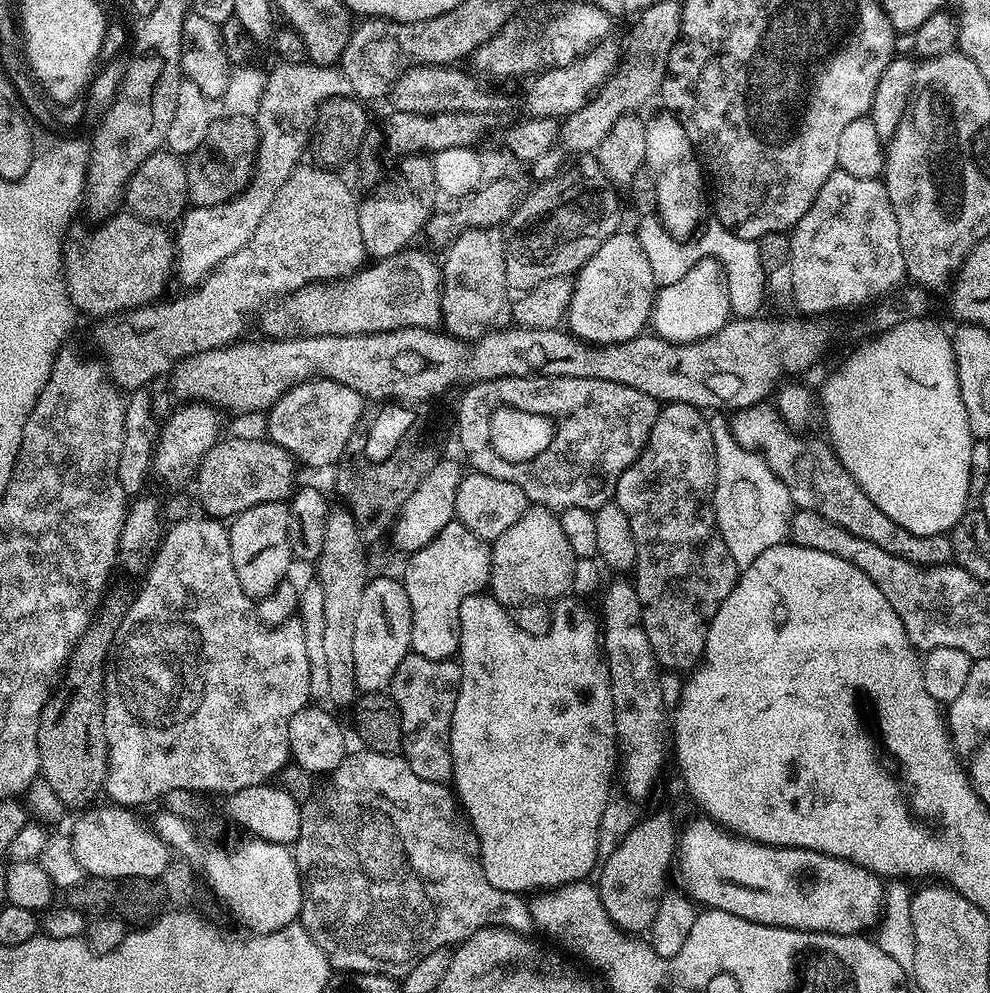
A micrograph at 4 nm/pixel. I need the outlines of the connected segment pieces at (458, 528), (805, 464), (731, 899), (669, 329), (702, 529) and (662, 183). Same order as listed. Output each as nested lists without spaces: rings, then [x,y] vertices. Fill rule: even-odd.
[[[453,518],[449,524],[442,526],[438,534],[426,546],[407,557],[408,565],[404,568],[402,583],[406,598],[410,598],[412,611],[412,652],[422,658],[450,660],[460,650],[460,611],[466,598],[483,593],[492,579],[492,550],[489,541],[478,538],[474,530]]]
[[[771,403],[756,404],[753,408],[741,408],[731,417],[730,427],[736,440],[745,448],[751,448],[760,453],[764,460],[774,470],[774,474],[786,486],[793,505],[797,509],[805,508],[838,522],[850,534],[866,538],[874,542],[874,546],[882,546],[894,556],[901,556],[915,564],[931,566],[946,564],[953,559],[952,541],[947,535],[919,536],[910,534],[910,530],[902,530],[898,522],[890,522],[870,498],[858,486],[858,482],[840,465],[829,452],[811,452],[796,436],[791,436],[790,427]]]
[[[703,818],[704,820],[692,820],[678,836],[678,868],[684,878],[683,891],[689,897],[694,898],[697,905],[705,909],[717,908],[726,910],[738,918],[746,918],[750,922],[758,922],[766,926],[778,926],[779,928],[797,928],[807,932],[829,932],[830,934],[842,934],[843,936],[858,936],[861,934],[871,933],[871,928],[875,929],[882,920],[882,905],[884,902],[885,885],[881,877],[876,876],[870,870],[858,866],[849,860],[834,858],[830,854],[822,854],[818,850],[806,850],[805,848],[771,848],[768,844],[759,844],[753,840],[748,840],[744,836],[737,836],[736,833],[721,828],[715,820]]]
[[[712,257],[697,259],[678,279],[663,285],[653,300],[650,324],[655,335],[674,344],[692,344],[717,333],[731,319],[726,270]]]
[[[665,403],[656,413],[654,430],[650,430],[650,438],[646,442],[642,454],[638,454],[638,458],[622,474],[622,478],[618,478],[614,497],[615,503],[622,508],[626,518],[629,519],[630,528],[633,531],[634,545],[637,546],[634,583],[642,606],[642,622],[646,630],[646,638],[650,638],[652,652],[656,656],[656,662],[660,665],[661,669],[668,671],[669,668],[672,672],[684,672],[683,674],[691,673],[692,669],[703,658],[706,634],[708,633],[710,622],[714,618],[718,606],[722,606],[722,602],[726,602],[730,590],[734,590],[738,575],[734,558],[730,558],[730,550],[726,550],[726,542],[722,538],[719,526],[716,525],[716,512],[712,509],[712,495],[716,489],[716,451],[712,441],[712,425],[709,417],[706,418],[704,416],[707,415],[692,404]]]
[[[671,114],[663,115],[656,116],[653,120],[649,119],[646,123],[646,158],[644,162],[647,171],[651,172],[658,186],[656,212],[660,223],[671,236],[688,238],[701,227],[702,221],[705,219],[706,173],[701,165],[696,147],[690,142],[686,130],[682,130],[682,124],[678,122],[678,118]]]

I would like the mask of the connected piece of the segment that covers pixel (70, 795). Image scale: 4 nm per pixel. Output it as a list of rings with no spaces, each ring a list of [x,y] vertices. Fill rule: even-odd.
[[[101,611],[88,625],[66,666],[61,686],[53,693],[40,715],[39,760],[43,781],[54,790],[63,805],[84,808],[91,805],[108,780],[108,743],[105,730],[105,674],[107,659],[119,624],[116,614]]]

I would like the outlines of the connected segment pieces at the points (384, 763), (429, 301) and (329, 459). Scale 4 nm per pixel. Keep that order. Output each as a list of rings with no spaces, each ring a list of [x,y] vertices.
[[[371,750],[359,751],[345,756],[344,761],[327,777],[328,785],[325,788],[323,785],[312,799],[303,805],[300,814],[300,836],[294,845],[296,865],[304,886],[304,904],[300,907],[299,923],[303,924],[310,938],[318,942],[333,969],[340,972],[403,974],[410,971],[419,960],[426,958],[426,954],[459,946],[483,928],[508,928],[510,931],[531,933],[534,925],[529,901],[523,895],[498,890],[498,886],[488,884],[480,861],[480,840],[472,828],[472,823],[465,816],[464,809],[460,807],[453,789],[438,782],[426,782],[426,778],[418,778],[418,774],[414,774],[414,770],[410,770],[410,766],[404,761],[403,755]]]
[[[412,254],[390,262],[381,259],[372,264],[373,268],[365,266],[345,279],[310,284],[291,292],[263,313],[260,324],[265,337],[360,336],[363,332],[406,327],[435,329],[442,320],[442,268],[435,258],[432,254]]]
[[[317,378],[296,384],[267,409],[267,439],[280,445],[299,463],[308,468],[324,468],[332,464],[348,448],[352,431],[360,424],[365,397],[337,380]]]

